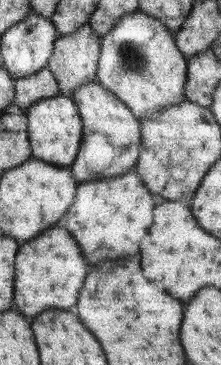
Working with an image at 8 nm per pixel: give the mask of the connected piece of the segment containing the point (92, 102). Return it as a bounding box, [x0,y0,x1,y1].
[69,80,139,184]

